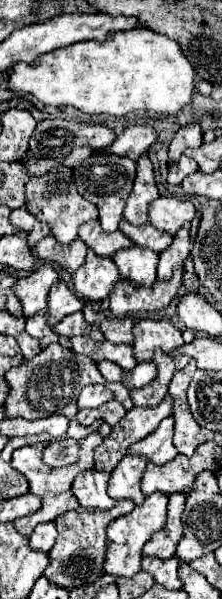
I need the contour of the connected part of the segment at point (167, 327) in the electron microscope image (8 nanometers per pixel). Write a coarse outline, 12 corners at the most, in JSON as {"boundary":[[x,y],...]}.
{"boundary":[[167,318],[139,320],[133,348],[139,362],[153,350],[183,346],[181,330]]}

